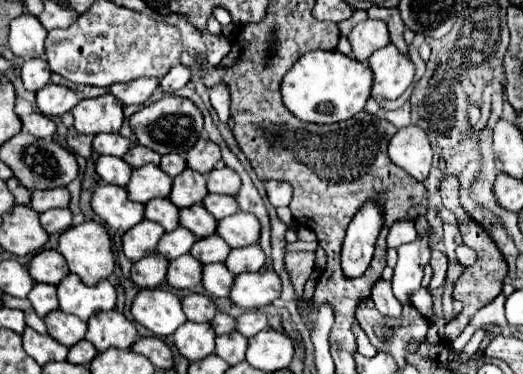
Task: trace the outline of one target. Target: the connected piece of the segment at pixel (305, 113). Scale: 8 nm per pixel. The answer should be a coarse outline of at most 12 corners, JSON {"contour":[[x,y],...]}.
{"contour":[[337,50],[285,74],[285,108],[331,124],[365,108],[373,74]]}

